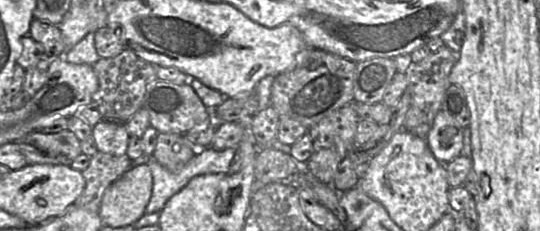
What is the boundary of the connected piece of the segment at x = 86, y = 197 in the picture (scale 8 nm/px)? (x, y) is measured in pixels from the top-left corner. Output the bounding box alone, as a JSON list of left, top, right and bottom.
[74,151,132,212]

